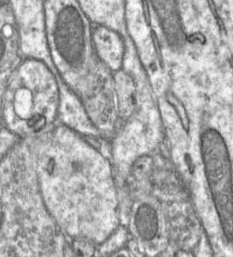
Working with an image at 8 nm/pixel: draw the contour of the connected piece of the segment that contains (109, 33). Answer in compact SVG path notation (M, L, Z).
M95 25L92 42L97 57L112 72L122 69L125 46L122 37L116 31L103 25Z

